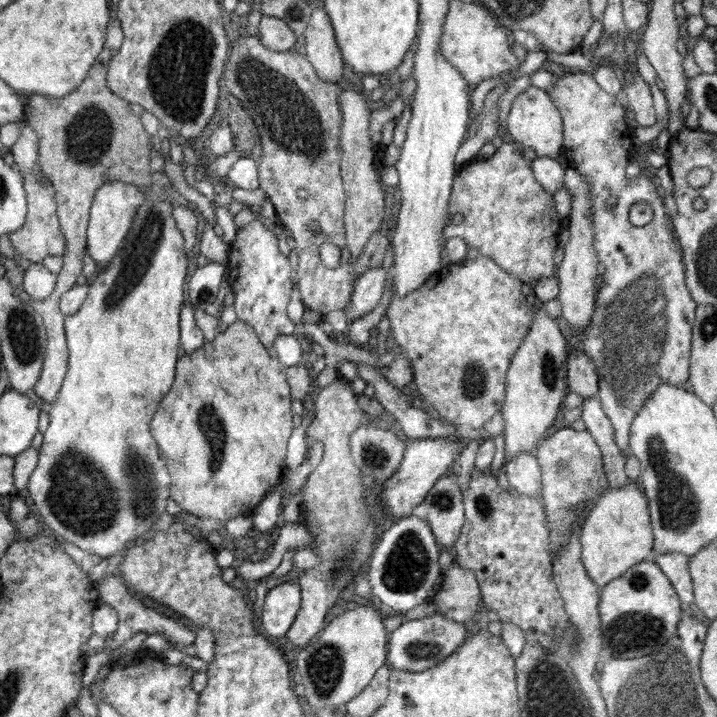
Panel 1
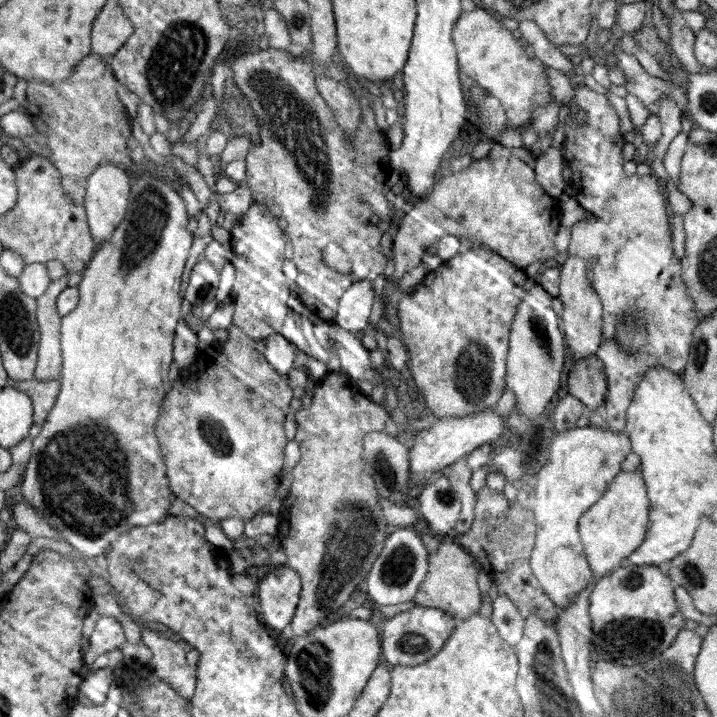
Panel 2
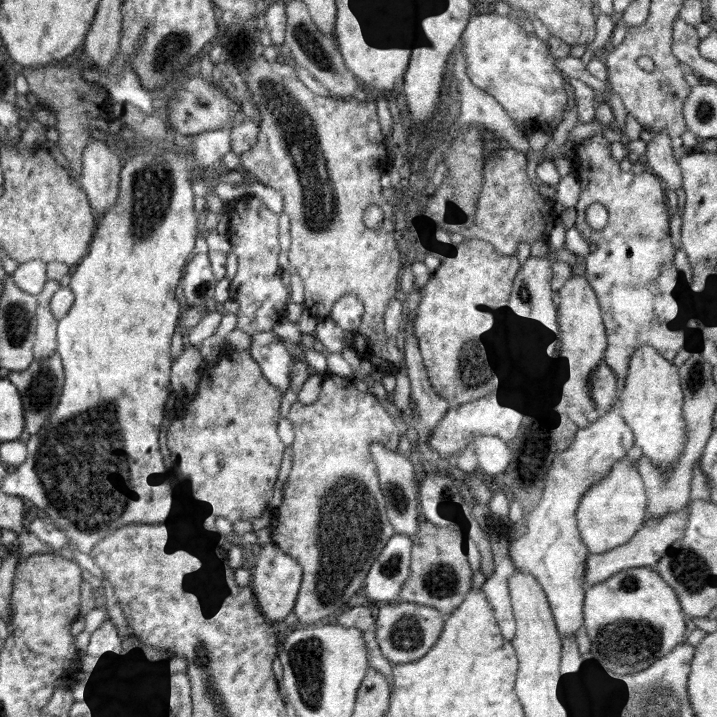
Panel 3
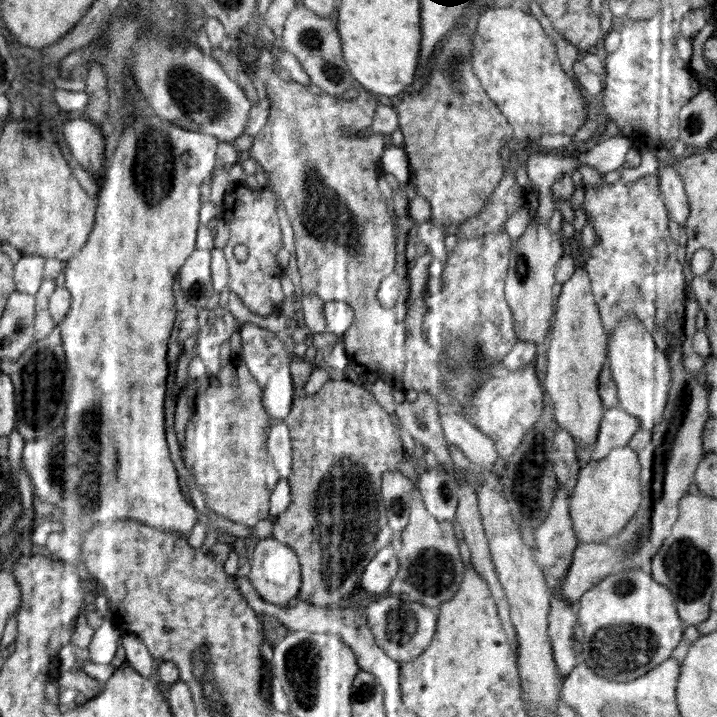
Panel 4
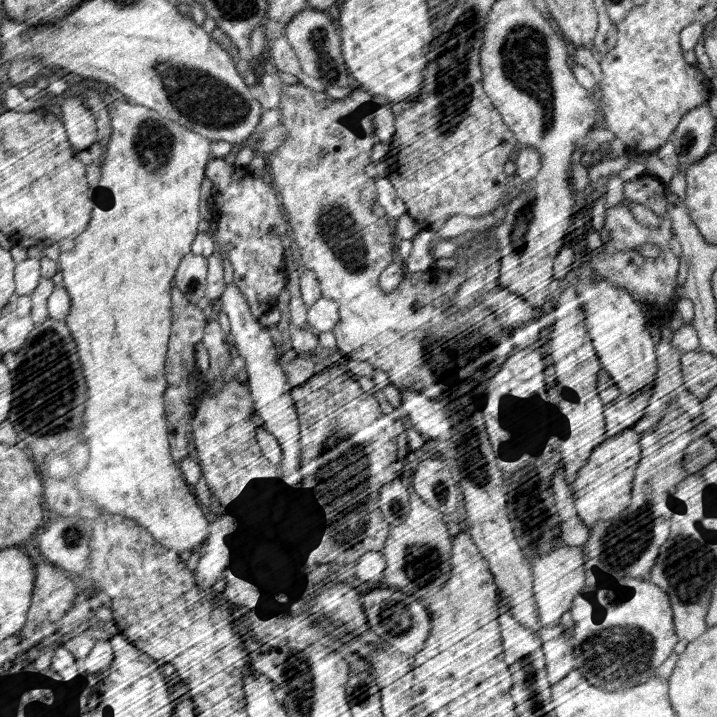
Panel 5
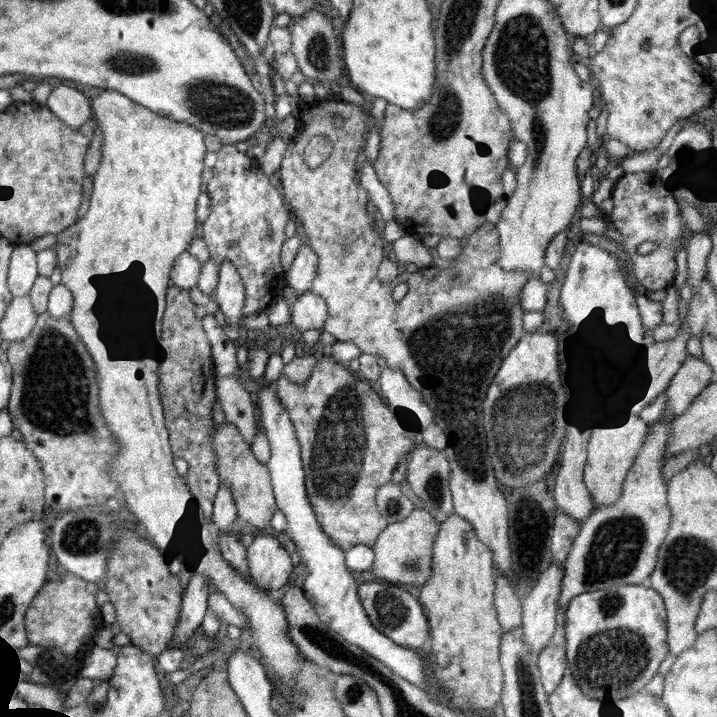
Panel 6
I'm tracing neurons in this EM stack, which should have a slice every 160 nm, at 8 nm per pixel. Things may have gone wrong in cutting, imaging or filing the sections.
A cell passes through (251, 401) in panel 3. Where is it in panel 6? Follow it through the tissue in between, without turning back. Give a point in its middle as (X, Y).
(250, 482)

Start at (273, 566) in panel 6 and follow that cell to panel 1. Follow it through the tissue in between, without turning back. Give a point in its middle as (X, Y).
(282, 603)

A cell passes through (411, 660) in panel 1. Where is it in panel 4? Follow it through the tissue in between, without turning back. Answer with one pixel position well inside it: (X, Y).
(404, 630)

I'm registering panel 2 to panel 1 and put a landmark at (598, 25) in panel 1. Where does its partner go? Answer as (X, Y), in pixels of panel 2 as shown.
(598, 25)

